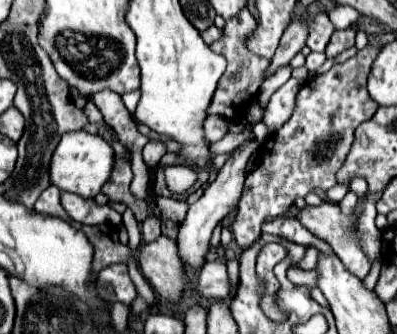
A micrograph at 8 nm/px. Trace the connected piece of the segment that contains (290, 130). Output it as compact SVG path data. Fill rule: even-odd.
M367 45L365 49L361 49L355 57L347 59L341 65L333 65L327 73L313 77L309 83L305 83L297 95L297 107L291 115L291 119L271 137L271 141L265 141L263 147L259 149L261 161L259 165L247 175L245 179L245 187L243 187L243 197L239 201L239 209L233 221L233 235L235 241L241 247L247 247L251 243L255 243L261 235L261 225L265 221L271 221L279 215L283 215L295 201L295 197L305 197L307 193L311 193L315 187L327 191L329 187L337 185L335 173L341 169L347 153L351 151L353 145L353 133L355 129L373 117L373 113L379 109L379 105L371 99L369 91L367 91L367 77L371 71L373 61L377 59L381 51L381 45Z

